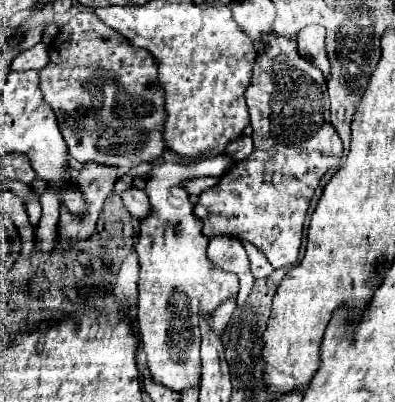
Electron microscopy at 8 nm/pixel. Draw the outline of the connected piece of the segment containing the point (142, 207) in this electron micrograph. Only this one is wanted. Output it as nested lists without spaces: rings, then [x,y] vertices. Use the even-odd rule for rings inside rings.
[[[131,189],[131,191],[125,191],[121,197],[123,197],[123,203],[125,203],[127,211],[129,211],[133,217],[145,219],[145,217],[151,213],[151,203],[149,203],[145,191],[141,191],[141,189]]]

